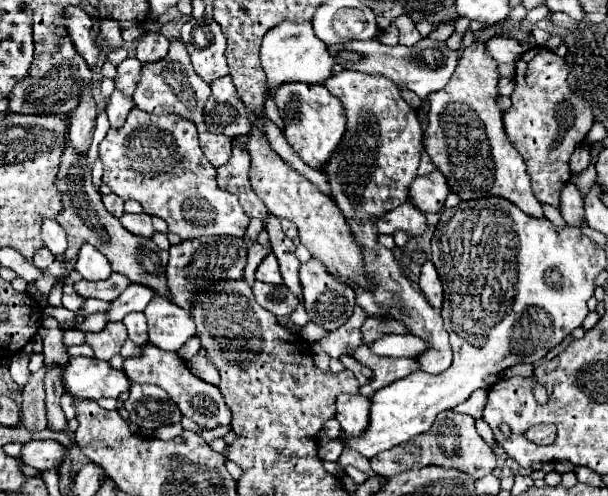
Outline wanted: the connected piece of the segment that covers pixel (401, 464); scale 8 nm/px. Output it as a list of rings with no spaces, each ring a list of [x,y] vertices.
[[[444,410],[444,414],[436,416],[432,430],[418,434],[416,438],[412,438],[412,442],[402,442],[400,446],[384,454],[376,454],[376,458],[370,458],[370,464],[372,470],[382,476],[396,476],[410,468],[424,468],[436,464],[444,468],[460,468],[474,478],[482,478],[496,468],[496,454],[476,432],[472,416],[458,414],[454,410]]]

